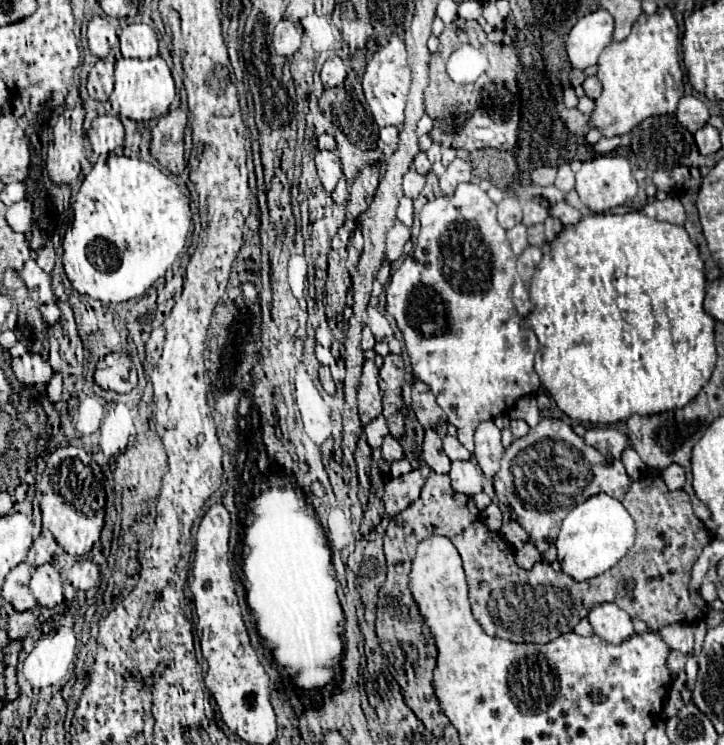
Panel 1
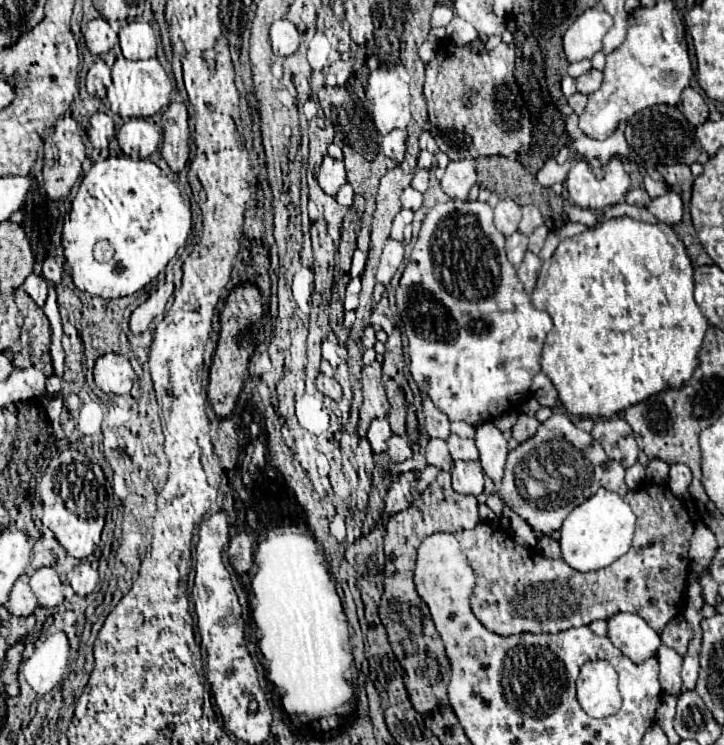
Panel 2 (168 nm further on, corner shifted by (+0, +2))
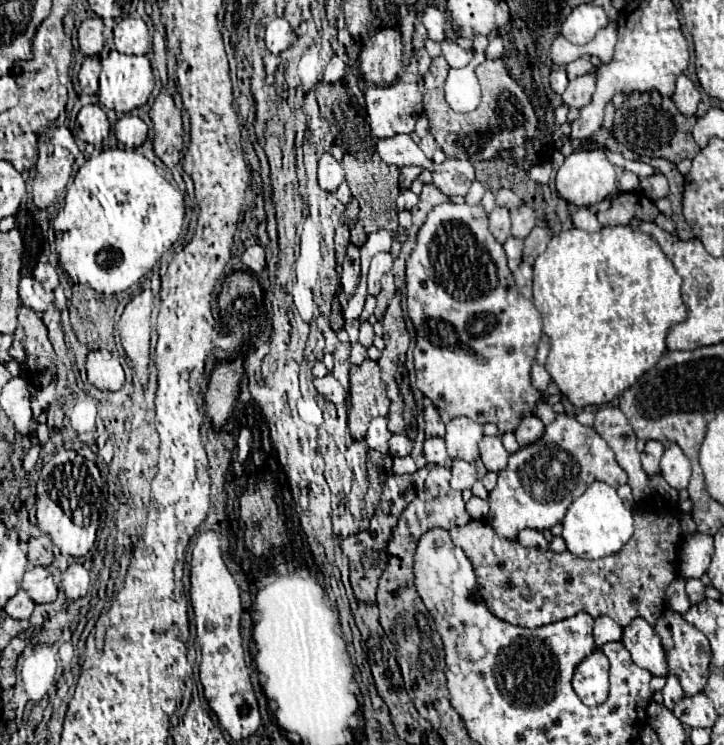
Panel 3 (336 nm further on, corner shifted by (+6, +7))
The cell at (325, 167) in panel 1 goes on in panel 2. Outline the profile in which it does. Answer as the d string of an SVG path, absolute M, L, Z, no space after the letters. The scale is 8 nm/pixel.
M324 156L324 162L318 172L318 184L328 196L336 196L340 186L346 184L346 172L344 172L344 162Z

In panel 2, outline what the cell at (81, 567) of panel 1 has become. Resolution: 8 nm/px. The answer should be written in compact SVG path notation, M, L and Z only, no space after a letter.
M80 562L68 574L68 584L74 588L74 592L78 596L88 596L90 592L94 592L94 588L98 584L98 570L94 570L90 566L90 562Z

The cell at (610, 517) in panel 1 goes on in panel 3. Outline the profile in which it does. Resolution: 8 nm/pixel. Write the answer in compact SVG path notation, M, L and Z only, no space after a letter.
M594 481L586 489L586 493L568 507L562 527L564 527L562 539L568 547L568 551L580 559L600 559L600 557L620 551L620 547L628 543L628 539L632 537L632 531L634 531L632 511L624 507L616 489L602 481Z

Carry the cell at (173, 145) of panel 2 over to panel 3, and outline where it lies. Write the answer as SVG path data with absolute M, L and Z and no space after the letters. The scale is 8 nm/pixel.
M168 93L156 97L150 119L154 123L154 153L168 169L172 169L180 163L184 131L180 109L176 109L174 99Z

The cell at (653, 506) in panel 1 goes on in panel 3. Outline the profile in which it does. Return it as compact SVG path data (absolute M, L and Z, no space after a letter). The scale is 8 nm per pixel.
M642 503L634 511L632 539L618 553L596 561L578 559L570 551L554 553L524 547L518 541L498 537L484 521L454 527L450 535L476 571L476 599L483 600L498 619L518 627L540 627L584 611L592 617L608 615L624 627L634 617L644 617L654 625L664 613L666 589L676 579L682 527L678 511L666 507L656 509L650 503Z

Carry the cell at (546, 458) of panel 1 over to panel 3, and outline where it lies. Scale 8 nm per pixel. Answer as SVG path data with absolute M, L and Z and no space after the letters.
M560 413L546 425L544 435L536 443L524 445L510 455L508 467L498 473L496 489L490 491L488 521L494 531L506 539L516 539L518 531L526 527L538 531L550 529L564 519L570 503L578 499L592 481L620 487L626 483L626 473L616 463L606 441L592 427L584 427L576 419Z

